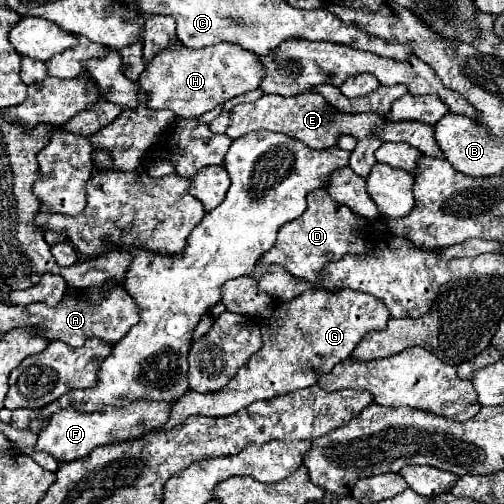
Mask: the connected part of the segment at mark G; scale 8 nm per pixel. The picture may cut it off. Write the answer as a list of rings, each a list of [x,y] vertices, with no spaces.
[[[320,288],[306,290],[298,298],[278,304],[276,312],[272,312],[268,320],[260,322],[262,348],[250,356],[250,360],[236,372],[224,390],[210,394],[186,392],[178,402],[174,402],[164,430],[182,424],[190,414],[216,418],[230,416],[256,400],[268,400],[314,386],[318,382],[316,376],[328,374],[338,362],[344,362],[352,354],[356,344],[366,334],[384,330],[386,324],[388,312],[374,296],[352,290],[342,290],[336,294]]]

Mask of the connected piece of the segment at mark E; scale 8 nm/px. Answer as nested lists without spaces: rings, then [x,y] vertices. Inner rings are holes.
[[[302,92],[302,94],[292,96],[292,98],[284,98],[278,94],[264,94],[262,98],[258,98],[252,104],[234,106],[226,134],[232,140],[236,140],[238,136],[244,136],[252,130],[284,132],[284,134],[294,136],[300,142],[304,142],[306,146],[316,148],[316,150],[334,146],[338,134],[350,134],[354,138],[364,138],[364,136],[376,134],[384,142],[406,142],[406,144],[418,148],[420,152],[424,152],[424,156],[444,158],[444,152],[440,150],[440,146],[436,144],[436,138],[434,138],[434,126],[420,124],[420,122],[392,124],[390,120],[384,120],[382,116],[376,116],[376,114],[342,114],[342,112],[336,112],[330,104],[326,104],[326,100],[316,92]]]

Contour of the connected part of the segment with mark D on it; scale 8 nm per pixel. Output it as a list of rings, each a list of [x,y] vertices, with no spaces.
[[[320,188],[320,190],[308,194],[306,212],[300,218],[284,224],[280,228],[274,248],[268,250],[260,258],[260,262],[264,262],[264,264],[280,264],[292,276],[314,282],[320,268],[326,262],[340,260],[344,254],[352,254],[352,252],[362,254],[364,248],[366,248],[366,240],[356,230],[356,214],[350,208],[334,202],[330,198],[330,194],[324,188]]]

